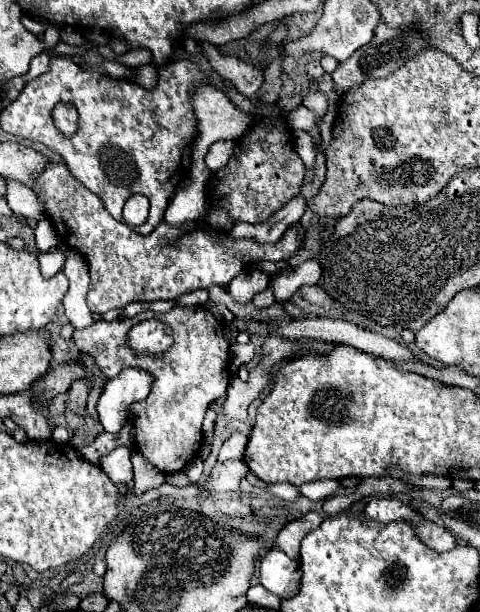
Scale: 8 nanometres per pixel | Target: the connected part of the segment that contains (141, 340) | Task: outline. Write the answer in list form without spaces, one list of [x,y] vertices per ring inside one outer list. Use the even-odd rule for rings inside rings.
[[[141,321],[127,333],[127,347],[135,355],[159,355],[169,351],[173,345],[173,333],[167,323]]]

